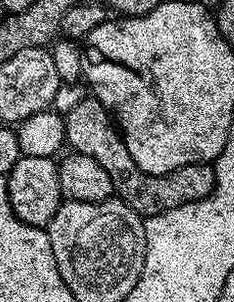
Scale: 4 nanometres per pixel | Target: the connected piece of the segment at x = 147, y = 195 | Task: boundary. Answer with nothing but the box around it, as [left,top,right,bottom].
[63,98,215,215]

